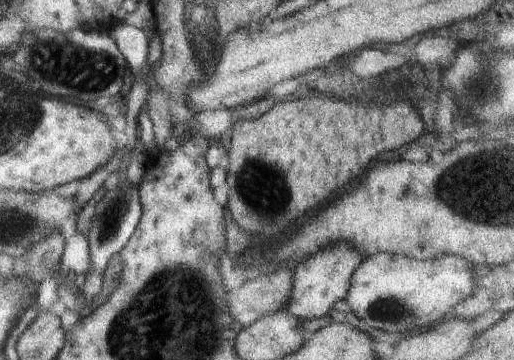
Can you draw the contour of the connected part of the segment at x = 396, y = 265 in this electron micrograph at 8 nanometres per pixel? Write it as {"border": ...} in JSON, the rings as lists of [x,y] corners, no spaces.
{"border":[[[378,252],[354,271],[344,300],[351,312],[372,328],[402,336],[418,335],[429,331],[453,306],[470,298],[476,288],[474,266],[458,255],[418,260]]]}

